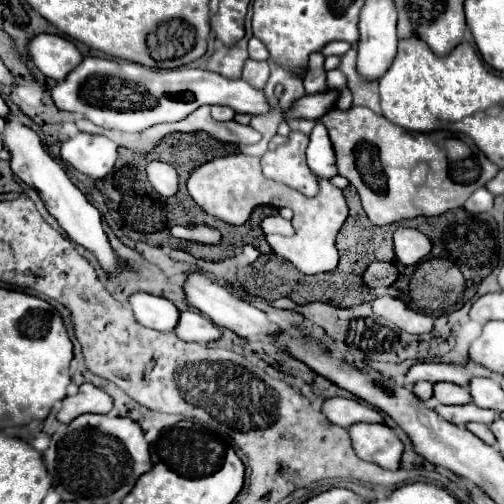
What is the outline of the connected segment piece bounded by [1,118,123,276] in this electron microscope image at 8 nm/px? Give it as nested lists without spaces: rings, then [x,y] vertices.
[[[7,118],[3,120],[3,144],[5,148],[11,152],[11,170],[25,182],[29,184],[31,188],[35,188],[41,196],[41,200],[45,202],[47,210],[57,218],[57,222],[61,224],[61,228],[69,234],[69,238],[81,246],[85,246],[87,250],[91,250],[99,264],[107,270],[109,276],[117,274],[119,272],[119,266],[123,264],[123,260],[119,260],[113,252],[113,248],[109,246],[109,240],[103,232],[103,226],[101,226],[101,214],[99,210],[87,202],[87,198],[83,196],[83,192],[69,180],[67,172],[63,170],[61,162],[57,162],[55,158],[51,158],[47,154],[47,150],[43,148],[41,144],[41,138],[35,130],[31,130],[29,126],[13,120],[13,118]]]

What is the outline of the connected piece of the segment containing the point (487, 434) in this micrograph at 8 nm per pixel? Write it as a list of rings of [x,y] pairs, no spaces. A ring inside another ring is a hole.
[[[469,422],[469,424],[467,424],[467,428],[469,428],[475,436],[479,436],[483,442],[487,442],[487,444],[491,444],[491,446],[493,446],[493,444],[497,444],[497,442],[495,442],[495,436],[493,436],[493,432],[489,430],[489,426],[487,426],[487,424]]]

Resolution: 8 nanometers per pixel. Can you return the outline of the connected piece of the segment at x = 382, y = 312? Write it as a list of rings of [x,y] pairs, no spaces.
[[[379,298],[375,302],[375,306],[377,306],[375,312],[379,316],[383,316],[389,322],[393,322],[403,332],[425,334],[425,332],[431,332],[433,330],[433,318],[431,316],[425,316],[425,314],[419,314],[419,312],[407,308],[397,298]]]

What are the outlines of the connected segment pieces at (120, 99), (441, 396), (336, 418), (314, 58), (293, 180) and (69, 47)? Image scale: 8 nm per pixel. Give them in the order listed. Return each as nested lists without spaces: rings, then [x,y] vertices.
[[[87,56],[63,82],[59,82],[51,90],[51,96],[57,108],[79,112],[97,126],[123,132],[141,132],[153,124],[183,120],[203,104],[223,104],[235,108],[235,112],[251,116],[259,116],[269,110],[265,94],[251,88],[245,80],[229,80],[217,72],[201,68],[181,66],[173,70],[153,70],[127,60],[93,56]]]
[[[439,382],[439,384],[435,384],[433,398],[439,404],[469,404],[471,402],[469,388],[459,386],[459,384],[451,384],[451,382]]]
[[[329,398],[323,402],[321,412],[337,426],[351,426],[355,422],[383,422],[381,414],[371,408],[365,406],[361,402],[355,400],[347,400],[347,398]]]
[[[311,54],[308,62],[307,76],[305,76],[305,92],[317,94],[317,92],[327,92],[327,78],[325,78],[325,68],[323,68],[323,54]]]
[[[291,132],[285,146],[274,151],[267,151],[261,160],[263,174],[271,180],[283,182],[305,196],[315,196],[319,192],[317,178],[307,168],[305,148],[309,144],[309,136],[301,132]]]
[[[55,34],[35,36],[29,42],[29,56],[35,66],[53,80],[63,80],[83,60],[83,54],[71,40]]]

